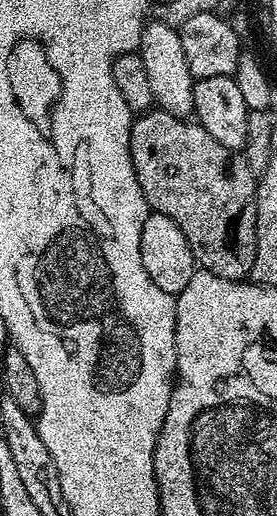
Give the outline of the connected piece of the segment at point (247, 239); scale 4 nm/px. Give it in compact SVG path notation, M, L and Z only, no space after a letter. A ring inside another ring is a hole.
M151 108L139 113L130 123L130 155L132 156L132 168L136 172L136 180L140 184L140 192L144 196L147 207L155 214L168 216L168 220L176 220L180 232L184 232L184 240L188 240L188 244L192 248L195 263L201 269L233 282L245 279L250 274L252 264L256 260L256 196L258 195L258 184L255 174L250 171L241 153L224 148L224 144L220 144L220 140L216 140L216 136L208 136L206 129L198 125L197 121L178 118L161 108Z

